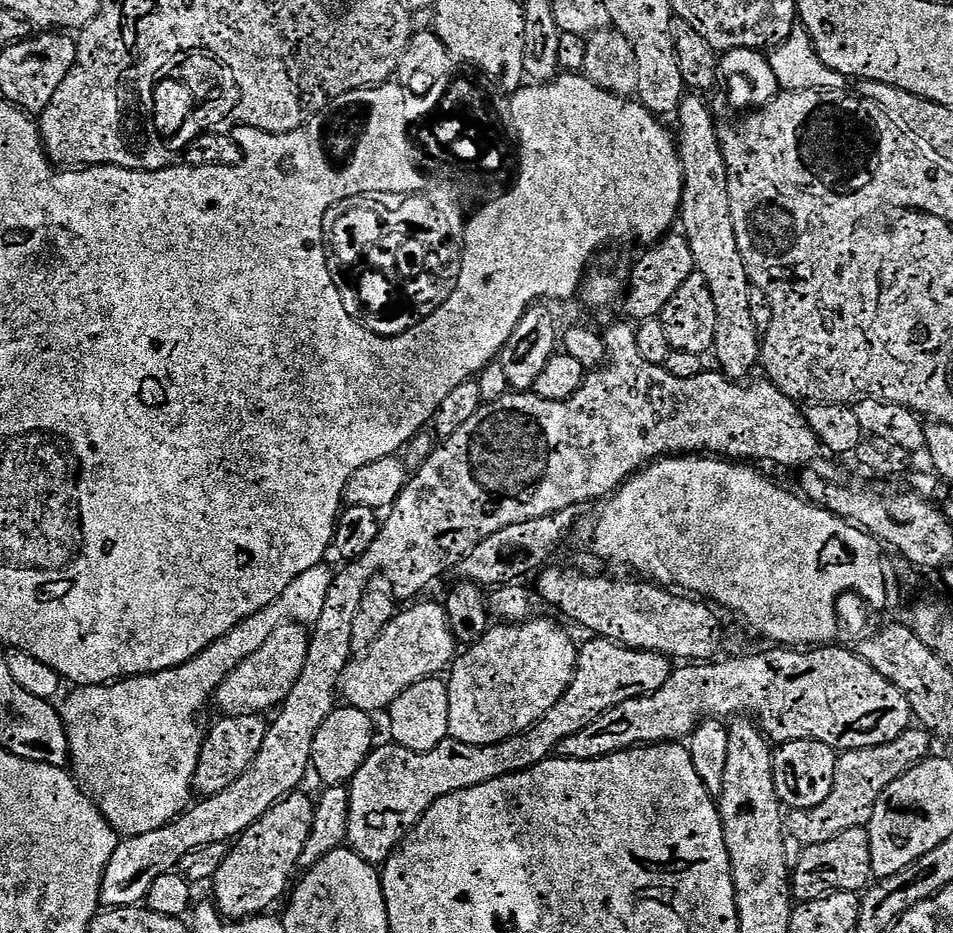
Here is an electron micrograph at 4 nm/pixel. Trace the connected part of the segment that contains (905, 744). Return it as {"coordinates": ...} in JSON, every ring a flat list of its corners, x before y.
{"coordinates":[[915,727,907,728,901,736,894,738,892,744,841,751,840,772,830,798,820,806,814,806,813,809,789,811,786,832,788,828,789,834,800,843,800,846,807,846,818,842,830,842,830,838,838,838,838,834,851,828,871,825,872,811,878,798,886,790,886,786,890,786,890,782,909,772,918,763,916,731]]}

